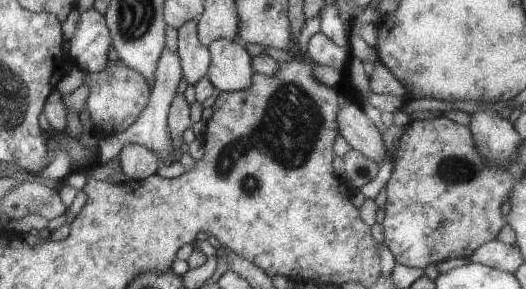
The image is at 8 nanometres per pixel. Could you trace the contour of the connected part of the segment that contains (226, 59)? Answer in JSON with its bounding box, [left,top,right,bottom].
[207,39,253,92]

